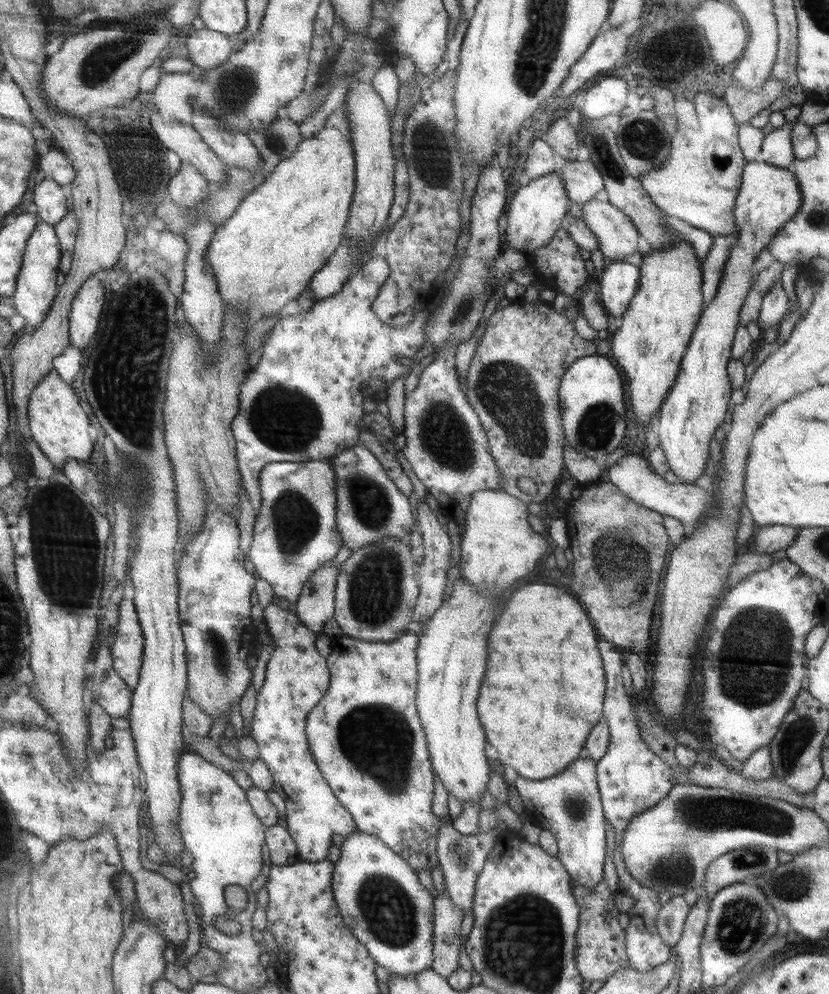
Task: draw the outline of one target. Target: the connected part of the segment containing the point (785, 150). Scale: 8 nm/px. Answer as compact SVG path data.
M785 122L781 128L765 134L763 144L761 144L761 154L763 154L763 162L777 166L777 168L787 168L793 160L793 146L791 146L791 130L793 130L793 122Z

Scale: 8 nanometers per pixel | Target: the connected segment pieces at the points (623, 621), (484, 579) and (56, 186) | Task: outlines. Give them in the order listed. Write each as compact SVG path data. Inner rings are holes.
M603 480L583 486L579 500L573 500L567 510L575 556L573 574L581 580L581 584L571 584L571 588L589 606L585 610L589 610L603 638L643 658L647 658L651 646L653 604L665 564L665 548L671 544L663 520L663 514L641 506L623 494L619 486Z
M481 490L473 496L467 514L467 532L463 534L463 560L461 578L471 580L479 592L501 596L519 578L529 576L541 556L547 552L549 542L539 536L529 524L529 504L505 490Z
M45 178L39 186L33 188L33 192L37 214L47 224L57 226L69 214L69 188L63 188L59 182Z

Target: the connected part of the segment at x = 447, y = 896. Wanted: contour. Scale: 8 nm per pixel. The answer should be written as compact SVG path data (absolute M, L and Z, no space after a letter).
M433 890L433 896L435 896L435 914L437 914L433 970L449 978L461 964L459 962L459 954L463 946L461 924L463 924L465 910L461 910L461 906L455 904L451 892L447 890L443 894L437 894Z

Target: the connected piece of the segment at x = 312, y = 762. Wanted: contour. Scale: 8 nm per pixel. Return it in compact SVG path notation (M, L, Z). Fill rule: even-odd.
M277 600L263 612L263 622L275 638L275 652L267 662L265 684L259 692L259 704L253 718L253 740L257 740L261 760L267 762L275 776L275 790L287 804L289 832L301 850L303 862L327 860L333 846L333 834L349 838L359 832L351 812L341 804L331 782L325 778L307 732L309 714L321 704L331 686L329 660L317 650L317 632L305 626L299 614L283 610Z

